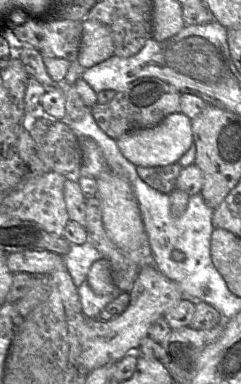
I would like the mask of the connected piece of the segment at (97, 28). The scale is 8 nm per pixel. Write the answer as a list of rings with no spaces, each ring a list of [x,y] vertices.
[[[83,19],[81,44],[76,61],[88,69],[113,55],[114,44],[110,30],[98,21]]]

